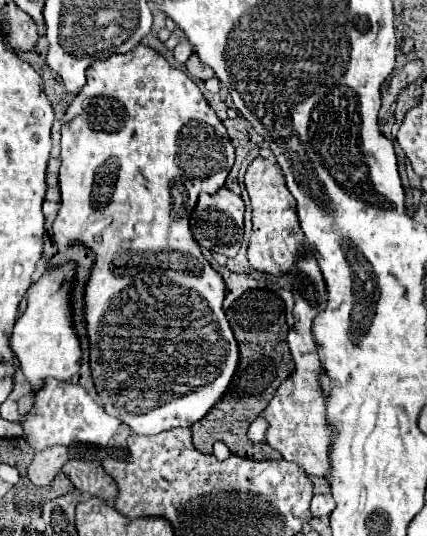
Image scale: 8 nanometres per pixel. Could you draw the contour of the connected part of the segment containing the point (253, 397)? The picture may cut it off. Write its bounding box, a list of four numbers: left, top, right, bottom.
[191,290,295,460]

